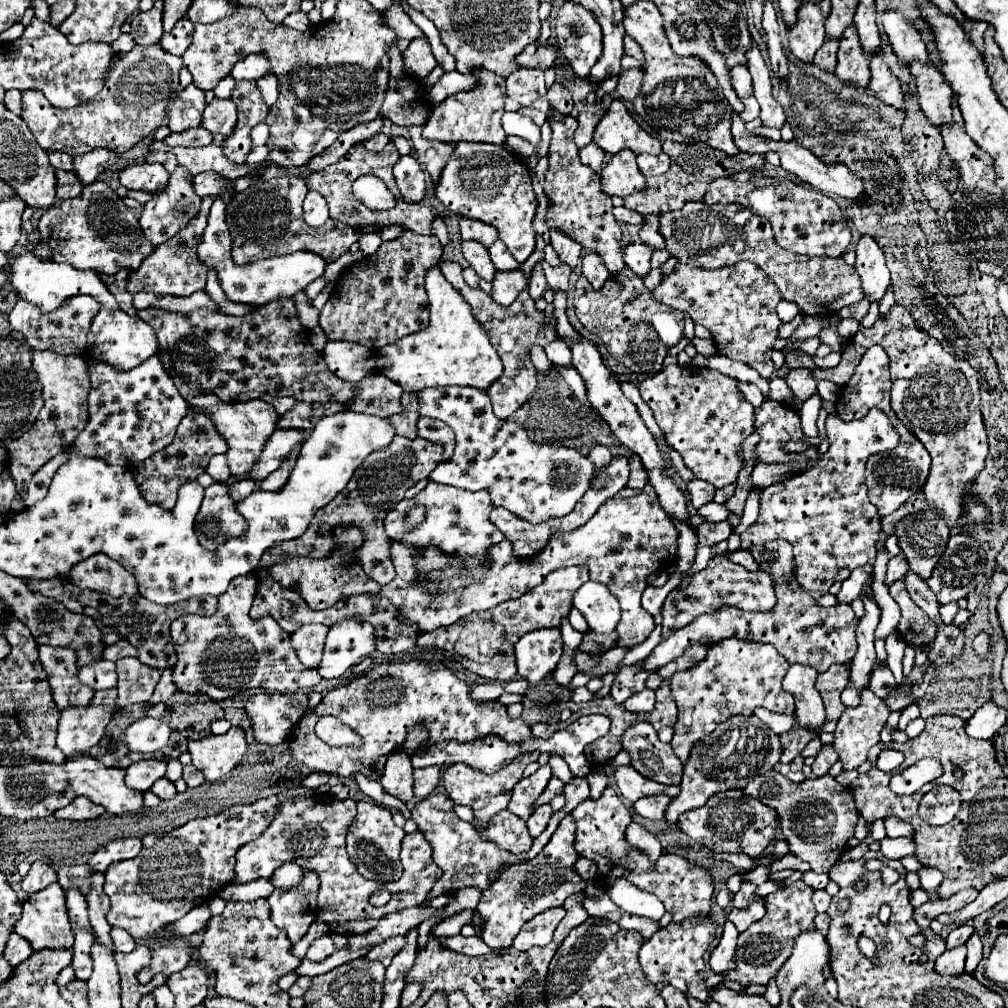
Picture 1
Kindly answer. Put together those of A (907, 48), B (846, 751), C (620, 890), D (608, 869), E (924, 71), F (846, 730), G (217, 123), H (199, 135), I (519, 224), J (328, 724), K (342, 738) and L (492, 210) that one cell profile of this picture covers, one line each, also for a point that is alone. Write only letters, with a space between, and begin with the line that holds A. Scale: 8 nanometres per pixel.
A
B F
C
D
E
G
H
I L
J K

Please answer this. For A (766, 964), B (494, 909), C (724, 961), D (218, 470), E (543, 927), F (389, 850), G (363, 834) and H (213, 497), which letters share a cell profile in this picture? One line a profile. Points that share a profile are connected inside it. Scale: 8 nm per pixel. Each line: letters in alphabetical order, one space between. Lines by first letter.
A
B
C
D
E
F G
H

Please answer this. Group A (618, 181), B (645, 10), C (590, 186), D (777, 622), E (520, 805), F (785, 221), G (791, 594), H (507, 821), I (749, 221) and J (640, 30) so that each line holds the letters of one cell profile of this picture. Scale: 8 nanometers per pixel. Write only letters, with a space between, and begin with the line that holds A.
A
B J
C
D G
E
F
H
I

